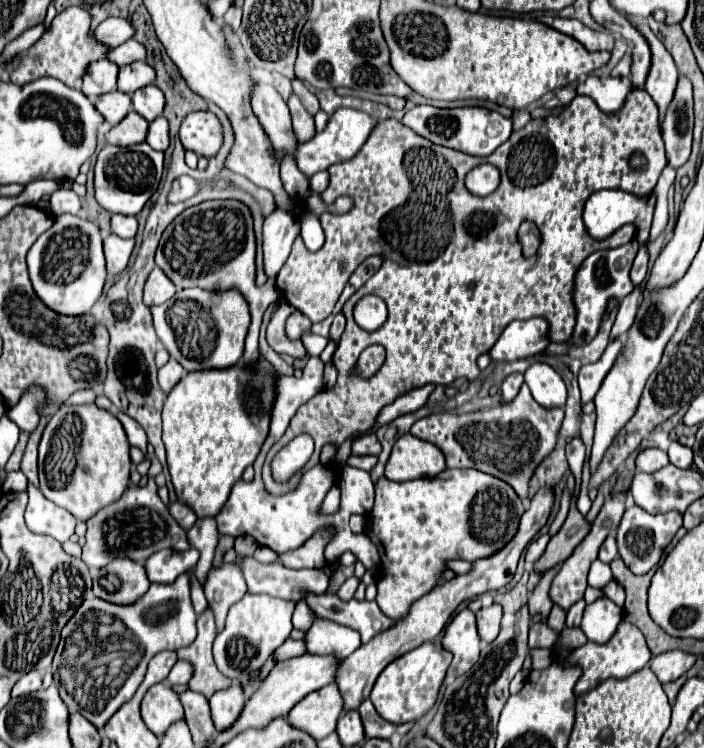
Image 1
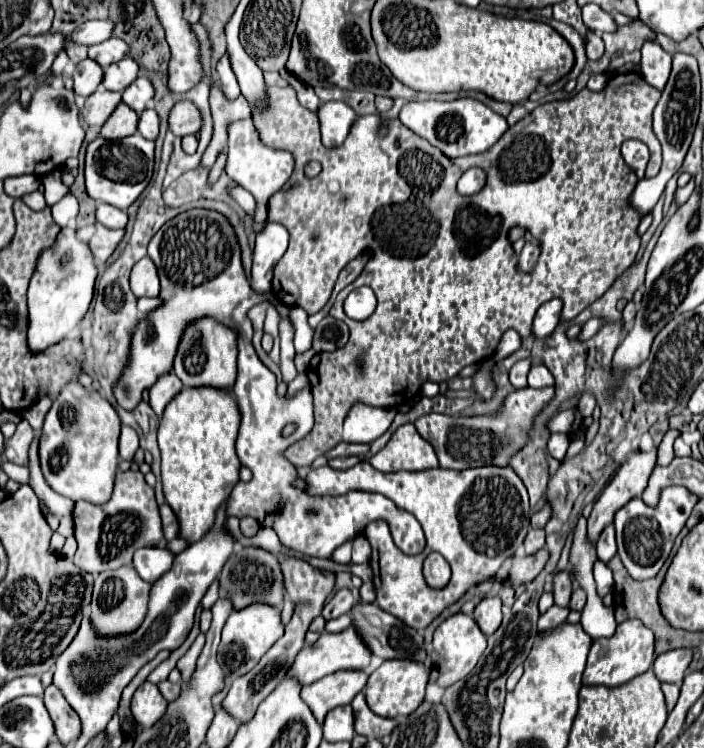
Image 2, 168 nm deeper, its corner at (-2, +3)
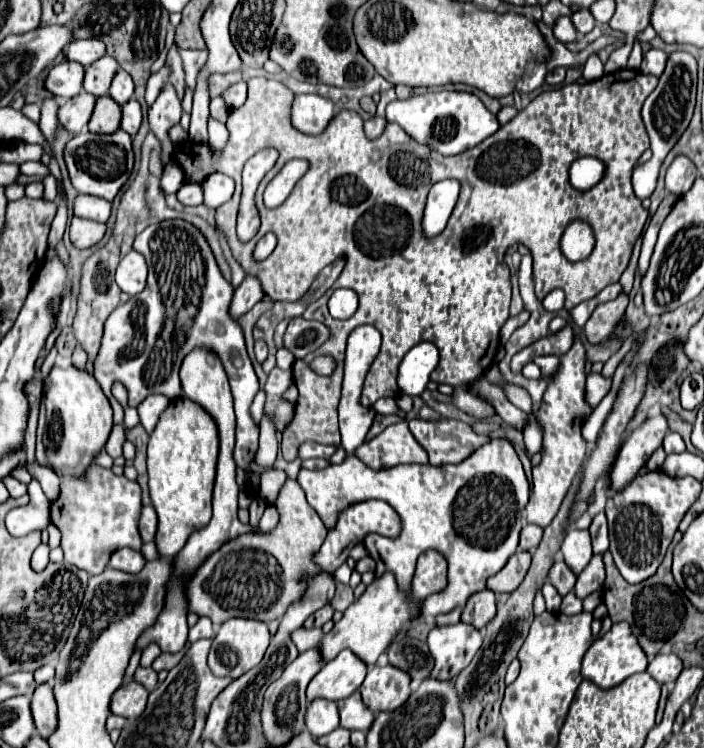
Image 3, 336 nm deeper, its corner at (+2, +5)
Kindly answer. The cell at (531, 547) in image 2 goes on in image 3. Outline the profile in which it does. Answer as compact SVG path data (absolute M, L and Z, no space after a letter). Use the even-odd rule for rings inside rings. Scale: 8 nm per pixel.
M525 525L521 531L519 549L521 551L533 551L539 545L541 537L543 537L543 529L539 525Z

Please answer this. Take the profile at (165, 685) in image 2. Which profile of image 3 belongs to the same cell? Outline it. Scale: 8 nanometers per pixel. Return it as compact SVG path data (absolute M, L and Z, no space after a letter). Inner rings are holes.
M137 667L135 671L135 681L139 681L143 687L147 687L149 691L153 691L157 687L157 673L151 669L151 667Z

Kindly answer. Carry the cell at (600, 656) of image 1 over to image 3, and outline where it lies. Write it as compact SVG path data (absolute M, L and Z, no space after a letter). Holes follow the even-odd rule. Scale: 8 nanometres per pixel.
M621 621L621 623L613 623L613 627L605 635L595 639L593 645L587 649L583 667L581 667L581 675L585 679L597 683L601 689L611 689L611 687L623 683L629 675L641 673L645 669L647 669L647 655L639 647L637 637L631 633L631 625Z

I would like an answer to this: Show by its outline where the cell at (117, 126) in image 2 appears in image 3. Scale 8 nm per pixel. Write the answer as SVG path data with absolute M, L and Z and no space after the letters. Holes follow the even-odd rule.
M99 97L93 117L89 121L89 131L93 133L113 133L121 123L121 107L109 97Z

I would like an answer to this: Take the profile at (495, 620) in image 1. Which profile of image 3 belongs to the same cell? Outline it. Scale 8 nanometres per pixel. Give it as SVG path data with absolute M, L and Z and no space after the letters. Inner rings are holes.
M485 589L471 595L471 599L463 609L461 621L473 625L475 629L483 629L493 617L495 617L495 595L489 589Z

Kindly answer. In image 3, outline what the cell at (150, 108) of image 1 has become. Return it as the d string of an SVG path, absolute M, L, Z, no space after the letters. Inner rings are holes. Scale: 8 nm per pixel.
M119 69L115 79L113 79L113 83L111 83L111 91L109 93L119 105L127 103L133 97L133 93L135 93L135 83L133 83L131 75L127 75L127 71Z

